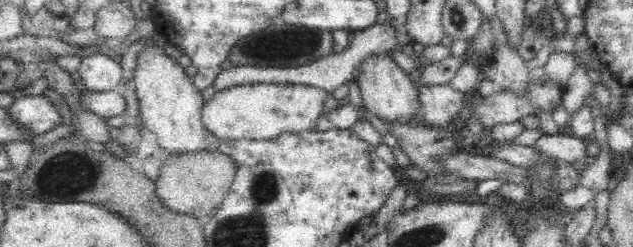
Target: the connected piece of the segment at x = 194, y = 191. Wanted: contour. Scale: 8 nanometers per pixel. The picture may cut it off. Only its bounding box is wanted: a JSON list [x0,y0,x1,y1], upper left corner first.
[155,152,237,221]

